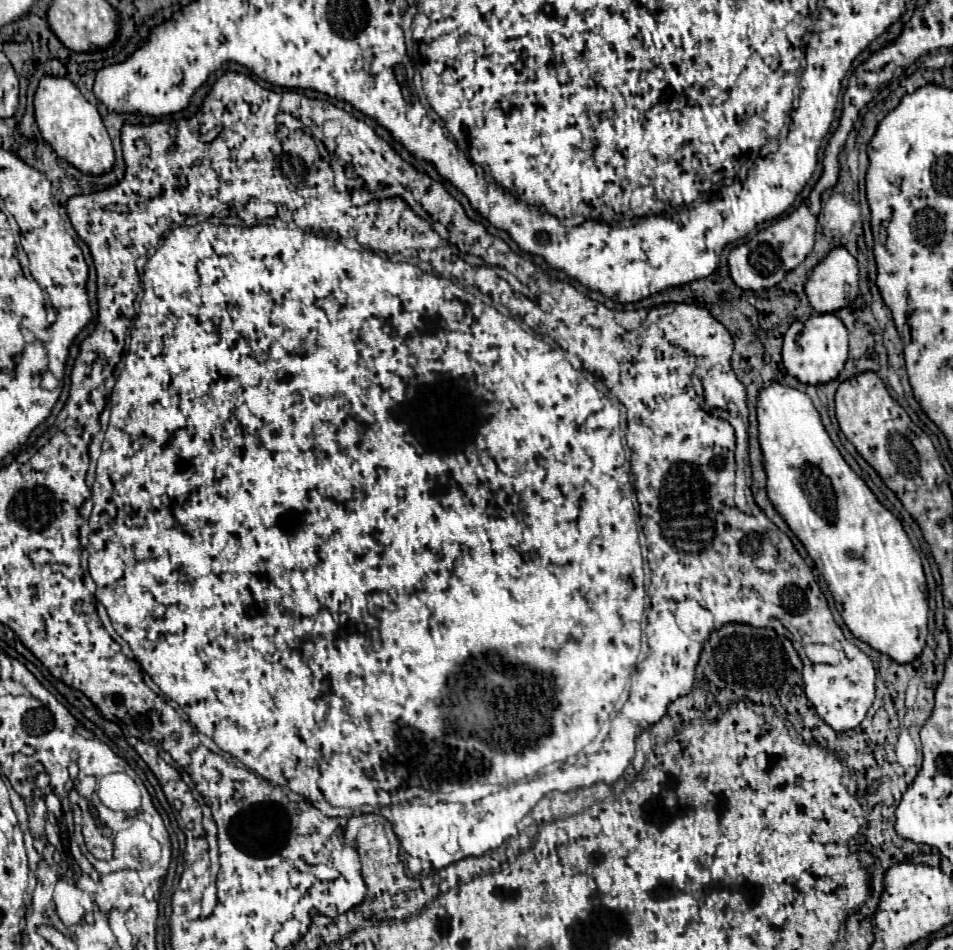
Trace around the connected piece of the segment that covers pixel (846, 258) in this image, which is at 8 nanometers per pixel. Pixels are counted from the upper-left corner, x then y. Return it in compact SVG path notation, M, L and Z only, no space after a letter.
M833 248L827 260L815 266L805 292L817 314L835 314L849 306L859 294L857 260L845 248Z

